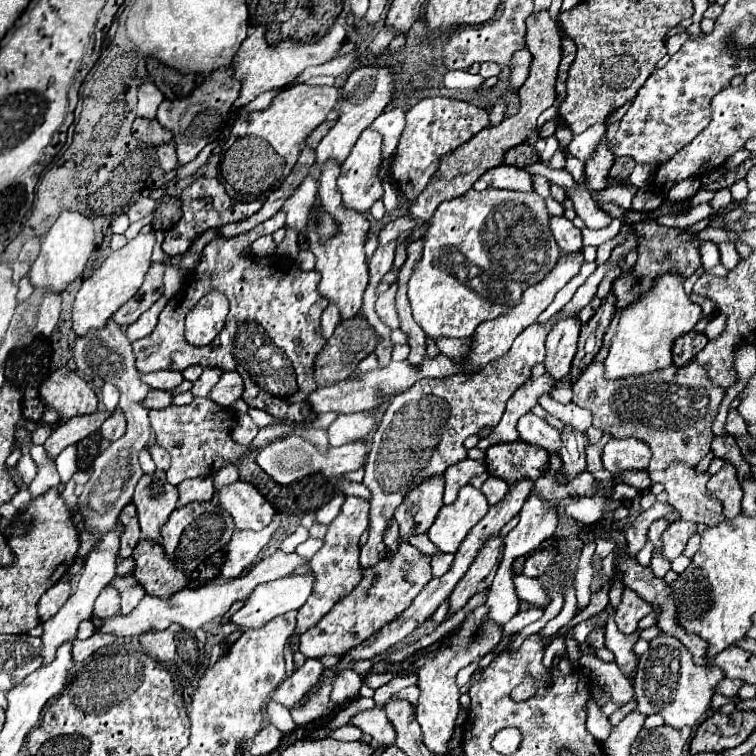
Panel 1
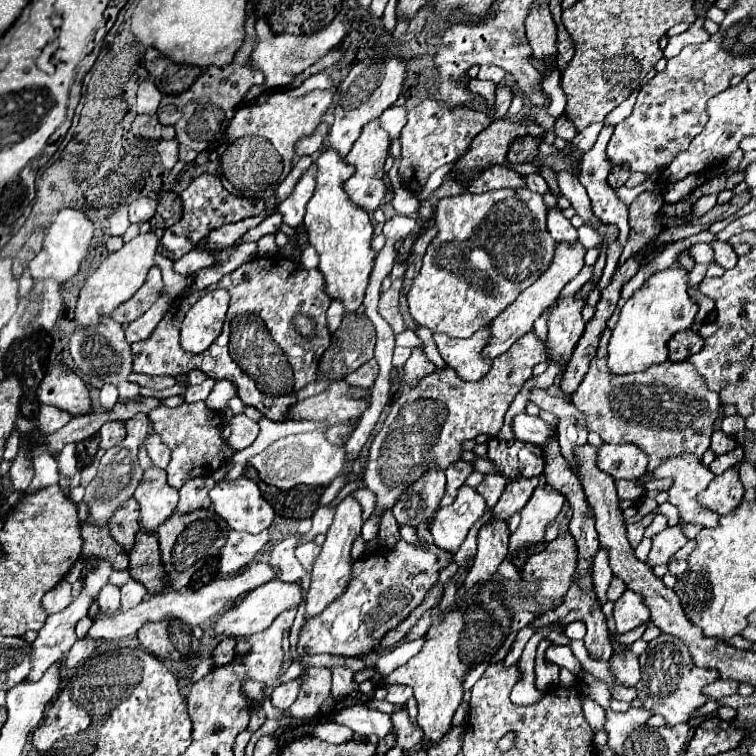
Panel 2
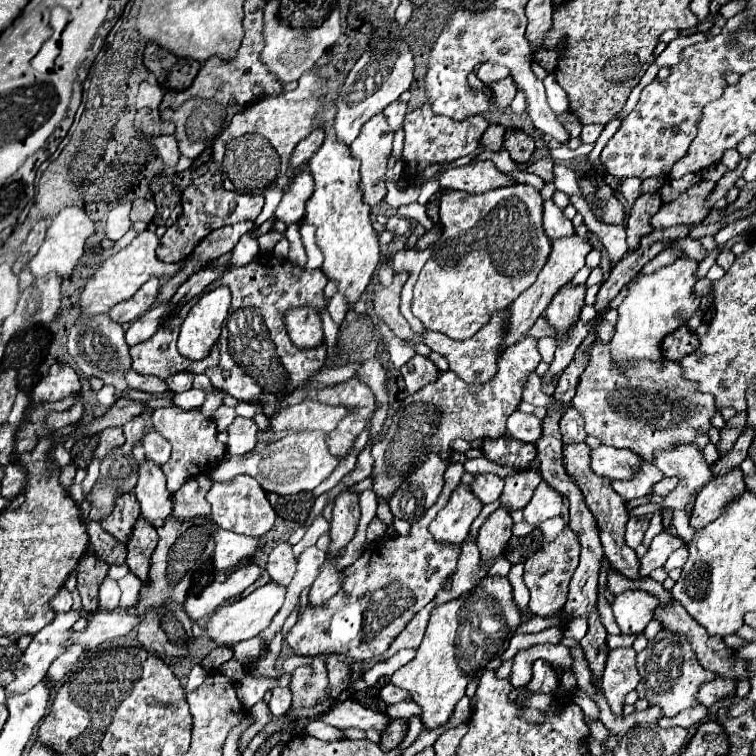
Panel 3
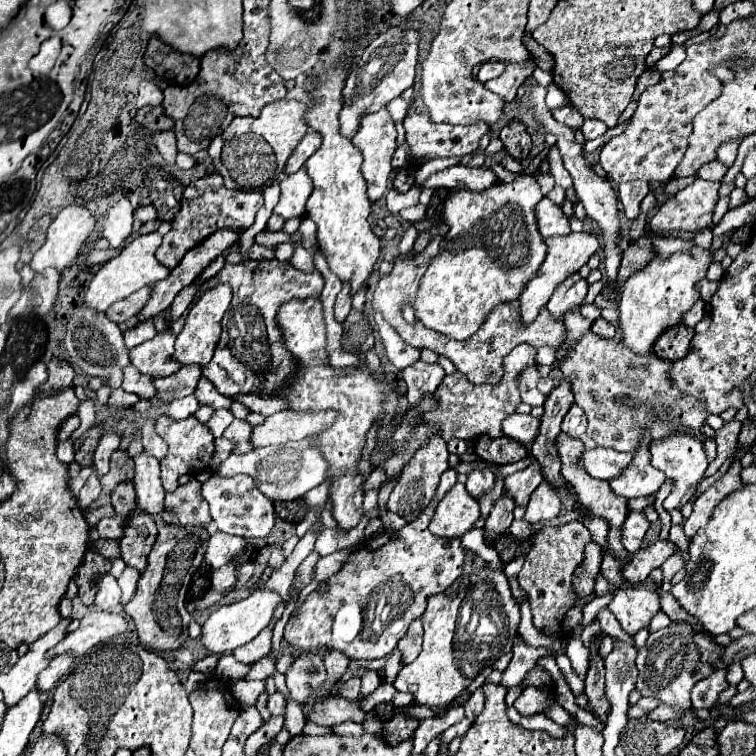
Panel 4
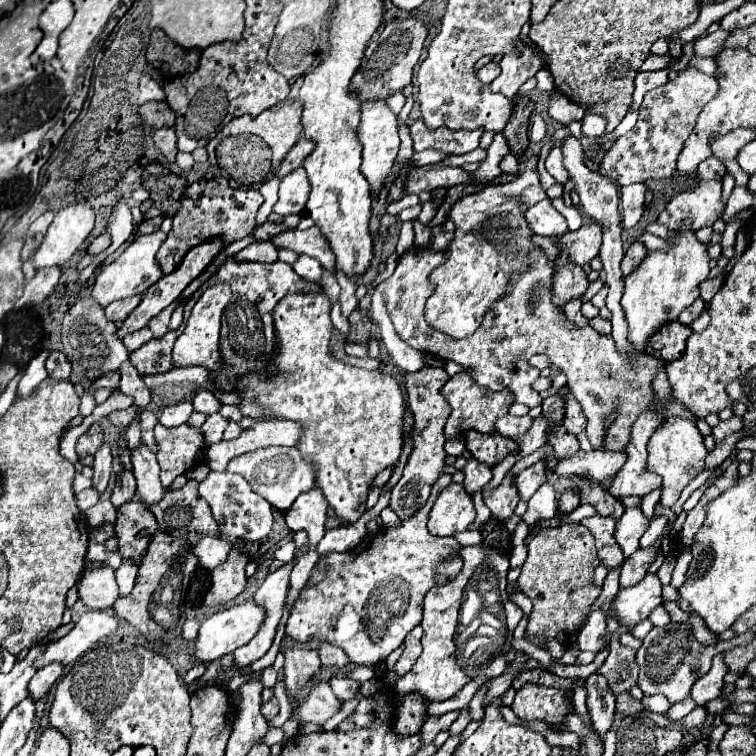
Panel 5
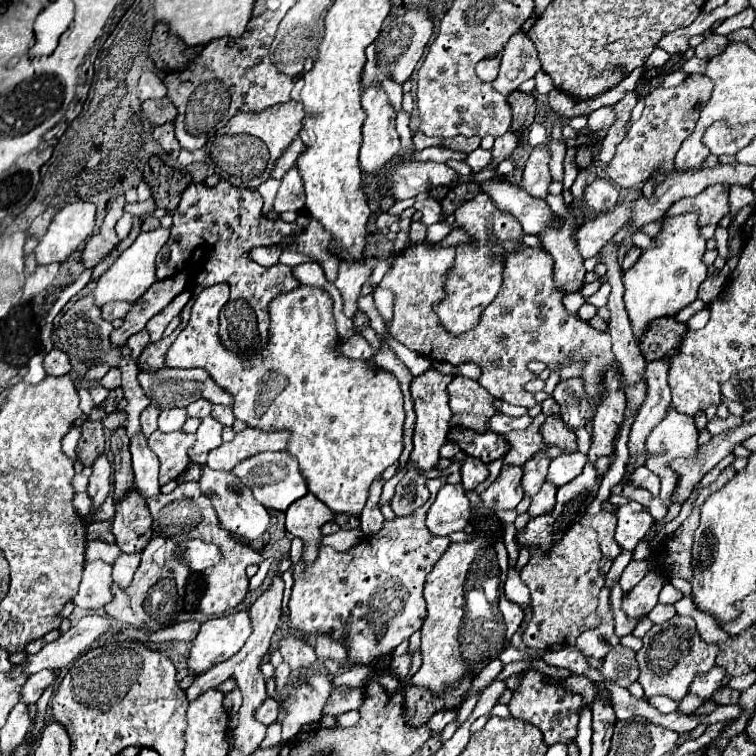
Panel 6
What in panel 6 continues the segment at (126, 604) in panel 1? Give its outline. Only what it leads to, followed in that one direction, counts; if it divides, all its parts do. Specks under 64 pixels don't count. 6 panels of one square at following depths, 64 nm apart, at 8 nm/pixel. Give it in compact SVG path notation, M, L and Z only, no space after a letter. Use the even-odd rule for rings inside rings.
M120 554L120 558L112 564L114 582L122 590L126 590L132 584L132 578L134 578L134 572L136 572L138 564L140 564L140 554Z

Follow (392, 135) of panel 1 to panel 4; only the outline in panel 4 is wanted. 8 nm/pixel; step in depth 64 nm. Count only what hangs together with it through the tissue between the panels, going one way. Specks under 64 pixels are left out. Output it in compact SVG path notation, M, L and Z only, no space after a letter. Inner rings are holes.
M394 98L394 100L386 106L386 110L390 112L390 116L392 116L394 122L400 122L400 120L404 120L406 114L408 114L408 102L402 100L402 98Z

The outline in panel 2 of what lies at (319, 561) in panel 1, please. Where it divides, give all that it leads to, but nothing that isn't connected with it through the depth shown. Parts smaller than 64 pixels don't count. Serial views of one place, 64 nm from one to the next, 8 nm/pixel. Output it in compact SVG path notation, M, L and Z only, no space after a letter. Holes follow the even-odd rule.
M346 496L336 508L336 516L334 516L330 530L326 532L326 542L322 544L322 552L314 560L312 584L310 584L308 598L306 598L304 620L318 616L326 606L330 606L330 602L334 602L338 596L342 596L346 592L346 586L350 584L350 578L352 578L352 564L354 564L350 550L352 550L354 540L360 538L362 526L364 526L362 508L358 506L358 502L352 496Z

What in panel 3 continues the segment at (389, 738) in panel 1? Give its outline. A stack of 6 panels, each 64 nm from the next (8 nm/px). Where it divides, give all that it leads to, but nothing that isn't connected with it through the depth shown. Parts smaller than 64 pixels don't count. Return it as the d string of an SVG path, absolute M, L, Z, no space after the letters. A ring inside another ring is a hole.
M344 700L344 702L336 704L324 716L320 716L320 720L324 720L330 726L336 726L336 728L358 728L358 730L376 728L378 732L386 730L386 722L390 722L390 718L386 714L364 708L362 704L358 704L354 700Z

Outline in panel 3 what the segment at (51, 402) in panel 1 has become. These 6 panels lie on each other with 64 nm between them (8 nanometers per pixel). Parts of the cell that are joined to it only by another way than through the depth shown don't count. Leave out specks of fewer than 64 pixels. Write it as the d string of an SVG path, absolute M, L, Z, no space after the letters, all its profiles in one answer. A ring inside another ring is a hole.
M52 364L48 376L44 376L32 390L32 400L38 404L58 402L62 398L78 398L82 390L80 378L70 366Z

